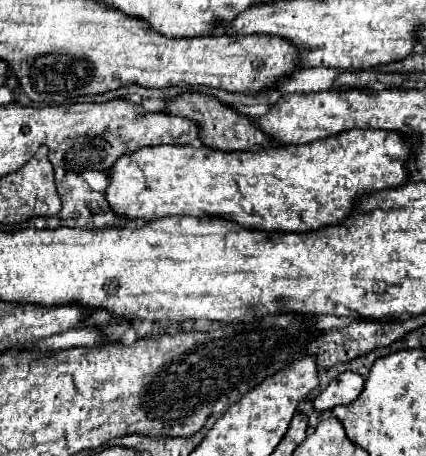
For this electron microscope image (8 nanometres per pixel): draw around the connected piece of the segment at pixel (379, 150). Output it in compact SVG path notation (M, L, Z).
M349 129L343 131L339 135L331 135L329 139L319 139L307 145L277 145L277 147L265 147L261 151L217 151L217 149L209 149L209 147L143 147L141 151L135 151L133 155L123 155L121 159L117 159L117 163L111 167L109 173L109 185L105 189L105 199L111 207L111 211L117 217L125 217L125 219L143 219L143 221L153 221L159 217L167 217L167 215L213 215L213 217L225 217L225 219L233 219L235 223L239 223L241 227L249 227L253 231L315 231L333 223L341 223L341 219L345 219L345 215L349 215L349 211L353 209L353 203L357 197L361 197L363 193L375 193L379 189L391 189L391 187L399 187L407 181L407 171L405 171L405 159L409 155L409 139L395 133L395 131L375 131L375 129Z

